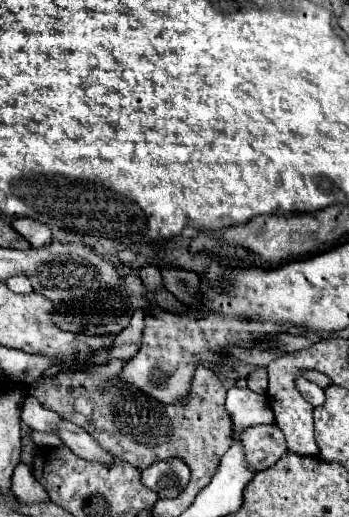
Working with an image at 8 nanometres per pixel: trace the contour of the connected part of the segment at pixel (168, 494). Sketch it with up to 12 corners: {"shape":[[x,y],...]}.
{"shape":[[180,458],[142,472],[142,484],[160,498],[176,498],[190,480]]}

